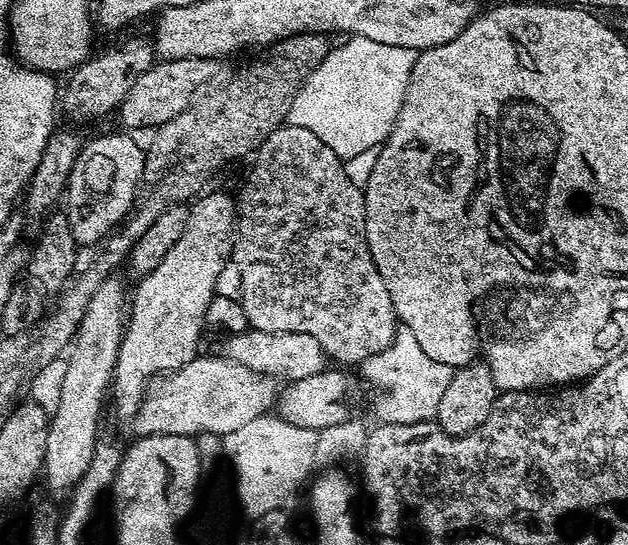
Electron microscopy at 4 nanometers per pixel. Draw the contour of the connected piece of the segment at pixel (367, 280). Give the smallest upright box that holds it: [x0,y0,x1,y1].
[230,123,397,365]

